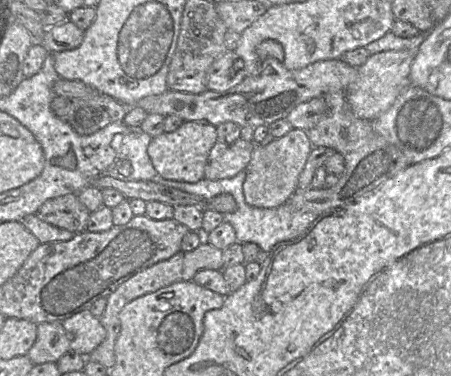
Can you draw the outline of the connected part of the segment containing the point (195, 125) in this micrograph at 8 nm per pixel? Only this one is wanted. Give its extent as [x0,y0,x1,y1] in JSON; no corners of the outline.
[147,122,217,183]

